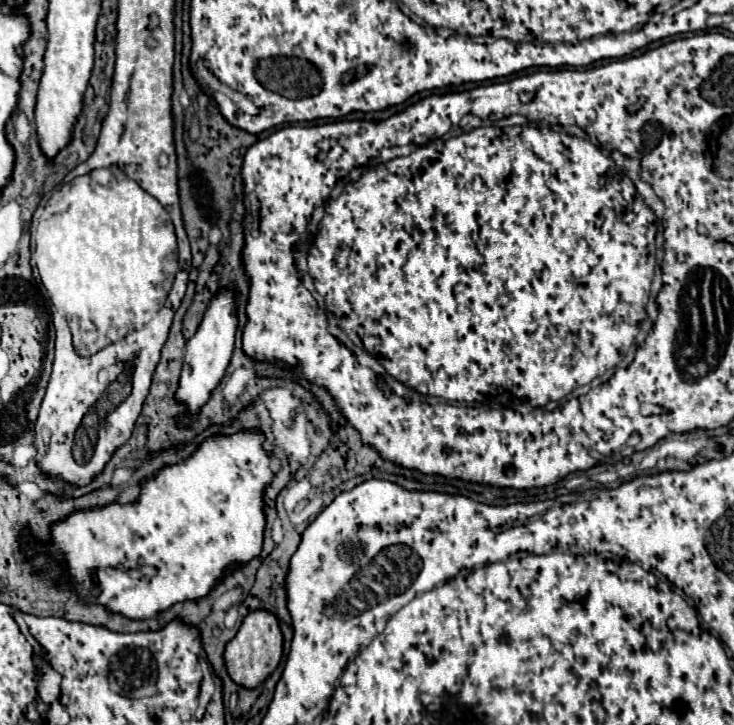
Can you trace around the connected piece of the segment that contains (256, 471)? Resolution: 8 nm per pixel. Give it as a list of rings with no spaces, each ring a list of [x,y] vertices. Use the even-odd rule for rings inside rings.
[[[246,431],[246,433],[228,435],[228,437],[222,437],[222,435],[210,437],[210,439],[206,439],[206,441],[202,443],[202,447],[200,447],[188,461],[184,461],[182,465],[164,467],[162,471],[156,473],[154,479],[144,481],[140,499],[138,499],[136,503],[132,503],[132,505],[112,503],[112,505],[106,505],[106,507],[96,509],[96,511],[74,513],[66,523],[52,525],[52,537],[54,537],[52,549],[58,553],[58,561],[66,567],[66,573],[74,579],[78,595],[80,595],[84,601],[88,601],[88,603],[100,603],[100,605],[104,605],[106,609],[116,611],[116,613],[122,613],[122,615],[128,617],[128,619],[148,619],[148,617],[156,617],[156,613],[168,609],[170,605],[178,603],[178,601],[200,599],[200,597],[208,595],[210,589],[212,589],[212,585],[222,579],[222,569],[224,569],[228,563],[248,563],[250,559],[254,559],[256,555],[260,555],[262,535],[264,535],[264,525],[266,525],[262,493],[264,493],[264,487],[266,487],[266,485],[272,481],[272,477],[274,477],[274,473],[272,473],[272,469],[270,469],[270,457],[268,457],[268,453],[262,449],[262,443],[264,443],[264,437],[262,437],[262,433],[258,433],[258,431]],[[142,567],[152,567],[152,569],[156,571],[154,577],[132,579],[130,573],[126,573],[126,569],[138,569],[138,571],[140,571]]]

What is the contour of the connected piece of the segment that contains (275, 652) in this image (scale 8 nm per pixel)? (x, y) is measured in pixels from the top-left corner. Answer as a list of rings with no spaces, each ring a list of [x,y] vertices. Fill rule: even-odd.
[[[256,611],[242,621],[236,637],[226,645],[224,665],[228,669],[230,679],[236,685],[254,689],[260,683],[264,683],[266,677],[278,667],[280,657],[282,657],[282,633],[278,627],[278,619],[268,611]]]

